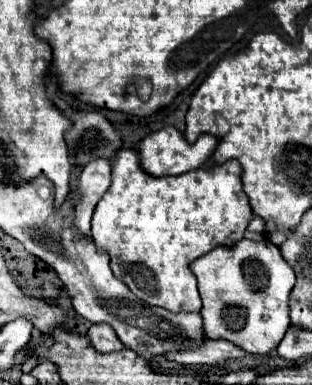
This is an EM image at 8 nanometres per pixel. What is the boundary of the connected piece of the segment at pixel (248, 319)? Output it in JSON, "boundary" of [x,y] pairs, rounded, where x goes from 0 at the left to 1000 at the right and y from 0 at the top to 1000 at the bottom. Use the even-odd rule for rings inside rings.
{"boundary":[[[769,623],[750,639],[699,639],[679,655],[641,665],[609,686],[622,717],[635,722],[635,758],[647,774],[647,826],[654,826],[654,862],[679,883],[731,883],[763,894],[782,914],[801,919],[865,919],[917,868],[929,847],[929,805],[923,805],[923,769],[942,748],[949,717],[942,701],[917,686],[897,649],[840,623]]]}

